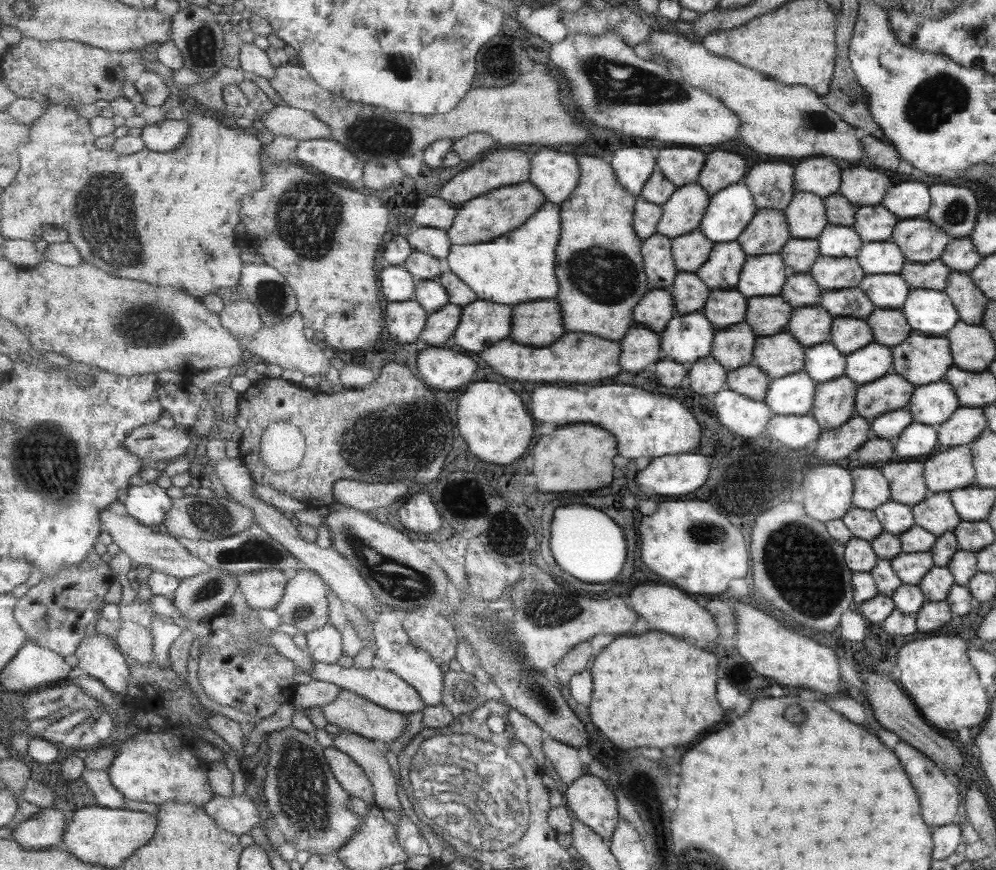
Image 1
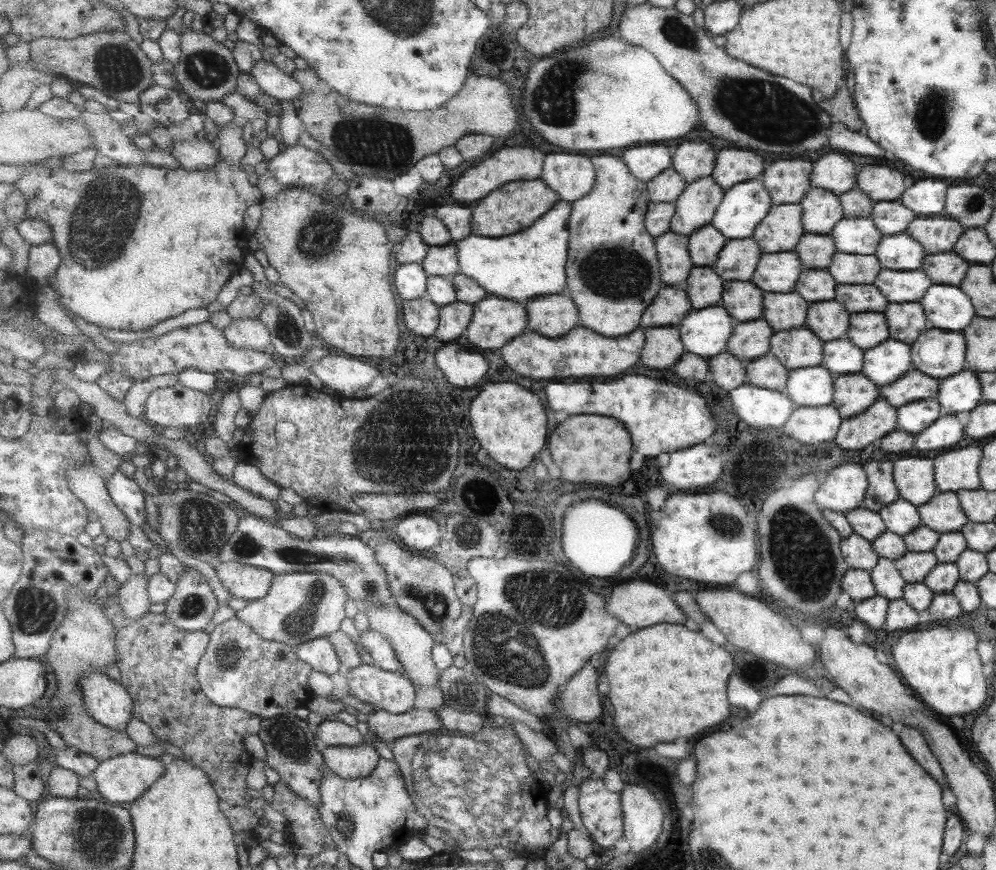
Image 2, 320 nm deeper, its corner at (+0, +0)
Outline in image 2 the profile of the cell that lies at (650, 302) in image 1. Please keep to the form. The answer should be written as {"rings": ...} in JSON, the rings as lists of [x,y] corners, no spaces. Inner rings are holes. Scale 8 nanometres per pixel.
{"rings":[[[666,286],[649,306],[642,319],[643,328],[680,326],[694,309],[692,298],[684,287]]]}

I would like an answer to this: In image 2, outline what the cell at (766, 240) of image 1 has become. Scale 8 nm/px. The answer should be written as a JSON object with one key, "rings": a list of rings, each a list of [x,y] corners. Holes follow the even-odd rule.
{"rings":[[[799,203],[773,204],[751,238],[758,242],[763,253],[791,252],[804,232],[802,206]]]}

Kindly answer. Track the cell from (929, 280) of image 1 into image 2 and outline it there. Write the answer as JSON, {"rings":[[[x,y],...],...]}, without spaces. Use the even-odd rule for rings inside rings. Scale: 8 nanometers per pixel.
{"rings":[[[951,250],[926,255],[920,269],[926,273],[933,284],[959,287],[959,283],[963,280],[970,265]]]}

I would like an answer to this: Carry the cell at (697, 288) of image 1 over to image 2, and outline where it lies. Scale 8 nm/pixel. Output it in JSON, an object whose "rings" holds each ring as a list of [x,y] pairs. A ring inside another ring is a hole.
{"rings":[[[695,266],[684,289],[690,294],[695,309],[721,305],[726,280],[714,267]]]}

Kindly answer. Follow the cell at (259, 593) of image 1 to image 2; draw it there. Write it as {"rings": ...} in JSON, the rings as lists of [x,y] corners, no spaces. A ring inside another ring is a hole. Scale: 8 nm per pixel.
{"rings":[[[215,562],[212,566],[231,596],[248,601],[266,597],[276,576],[269,570],[239,562]]]}

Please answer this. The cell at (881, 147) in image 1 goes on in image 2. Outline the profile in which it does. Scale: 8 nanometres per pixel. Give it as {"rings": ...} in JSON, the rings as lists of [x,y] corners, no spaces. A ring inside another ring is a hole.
{"rings":[[[832,120],[828,130],[828,142],[833,150],[845,150],[859,156],[875,156],[881,158],[885,152],[877,146],[868,136],[859,135],[849,130],[841,122]]]}

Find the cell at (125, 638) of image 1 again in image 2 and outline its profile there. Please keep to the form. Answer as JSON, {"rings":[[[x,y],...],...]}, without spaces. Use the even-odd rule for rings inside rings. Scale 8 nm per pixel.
{"rings":[[[132,573],[130,577],[121,584],[116,601],[123,607],[124,613],[131,620],[139,620],[143,614],[149,612],[151,606],[148,591],[151,576],[142,573]]]}

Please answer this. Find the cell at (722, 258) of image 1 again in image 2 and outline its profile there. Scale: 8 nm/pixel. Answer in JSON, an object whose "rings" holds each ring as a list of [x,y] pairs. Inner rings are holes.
{"rings":[[[730,239],[713,266],[726,281],[749,281],[761,260],[762,249],[755,239]]]}

